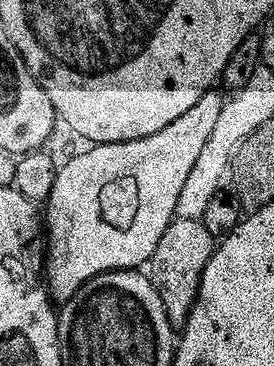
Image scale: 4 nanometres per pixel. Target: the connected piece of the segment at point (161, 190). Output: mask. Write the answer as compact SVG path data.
M218 90L208 91L196 106L192 106L192 110L188 110L188 114L176 118L172 126L164 126L160 134L123 144L90 146L87 152L61 165L46 203L44 280L53 303L66 304L93 276L138 270L149 265L152 254L156 254L156 246L160 246L160 238L164 238L164 230L168 230L178 215L180 193L192 175L208 138L212 138L212 130L225 105L226 100Z

